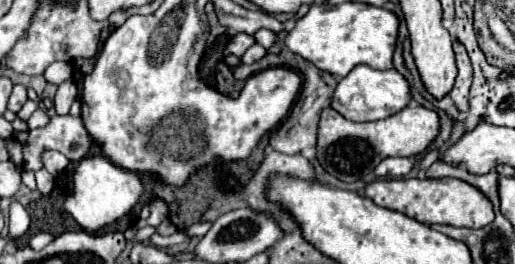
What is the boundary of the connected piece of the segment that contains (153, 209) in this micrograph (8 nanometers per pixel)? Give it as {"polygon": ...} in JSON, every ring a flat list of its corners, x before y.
{"polygon":[[154,197,154,199,148,203,148,207,150,207,150,217,144,221,144,225,154,225,154,227,158,227,158,225,168,217,168,205,166,205,164,199]]}

